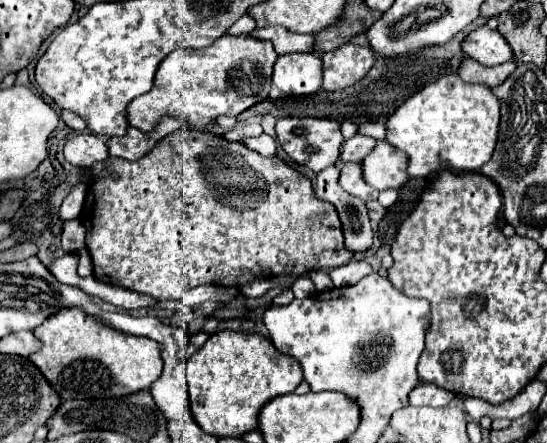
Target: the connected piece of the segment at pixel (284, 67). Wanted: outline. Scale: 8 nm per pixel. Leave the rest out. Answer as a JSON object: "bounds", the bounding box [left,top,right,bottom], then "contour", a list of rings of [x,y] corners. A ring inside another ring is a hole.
{"bounds":[272,53,322,95],"contour":[[[314,53],[280,55],[272,79],[284,95],[316,93],[322,87],[322,59]]]}

